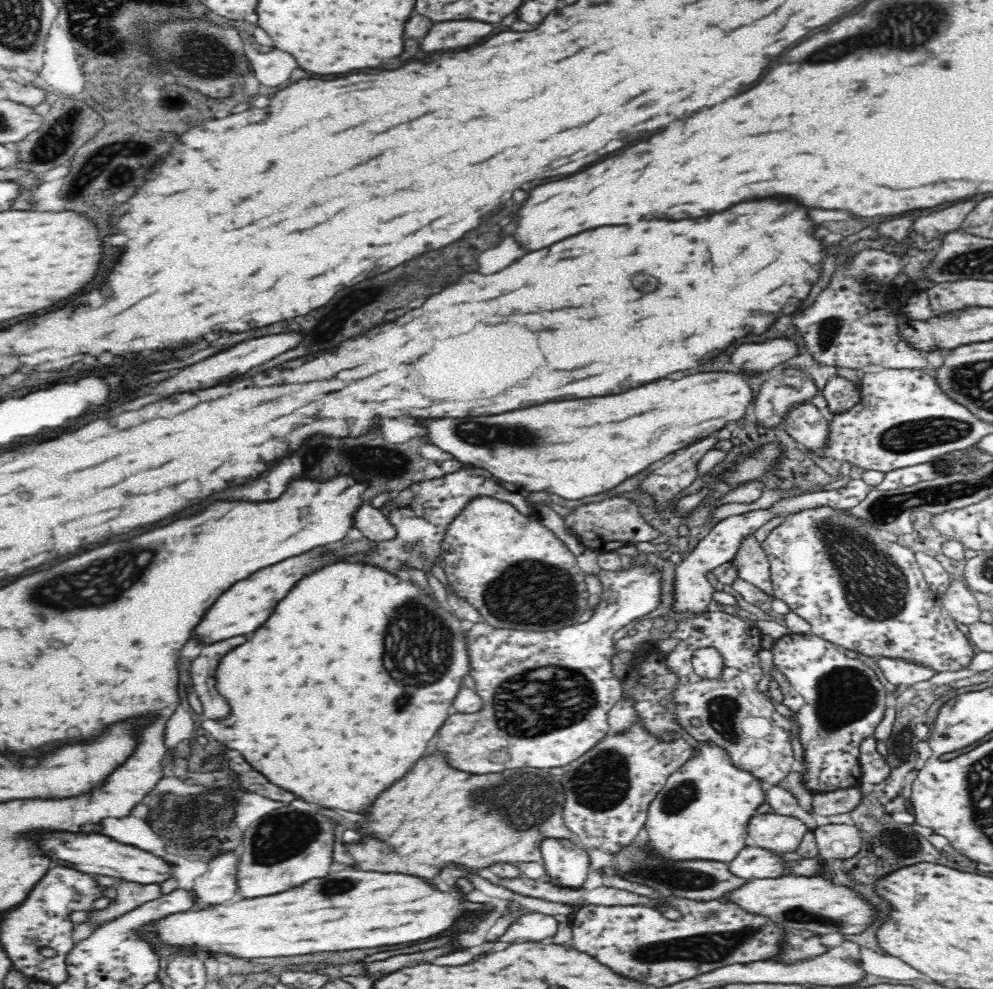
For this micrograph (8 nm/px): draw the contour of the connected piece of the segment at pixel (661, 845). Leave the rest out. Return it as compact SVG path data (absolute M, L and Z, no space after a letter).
M696 740L692 756L667 778L666 784L650 803L648 819L643 826L648 832L647 846L655 854L670 860L718 860L729 863L745 847L749 820L766 803L761 780L751 772L738 768L728 751L711 740Z

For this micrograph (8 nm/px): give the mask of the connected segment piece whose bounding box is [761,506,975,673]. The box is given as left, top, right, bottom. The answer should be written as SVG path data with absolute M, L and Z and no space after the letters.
M821 506L820 508L804 509L784 517L780 526L769 531L769 535L761 543L761 548L770 564L770 577L775 598L785 601L788 607L798 614L800 618L810 622L811 634L818 635L836 646L841 646L841 648L848 648L848 650L860 652L860 654L865 654L872 658L900 659L928 667L935 673L946 670L954 673L964 670L964 668L969 668L975 655L971 640L957 627L957 622L943 608L938 594L932 591L924 580L923 573L917 564L915 553L901 542L897 542L895 538L888 536L887 533L874 529L864 521L852 517L852 515L846 515L842 510Z

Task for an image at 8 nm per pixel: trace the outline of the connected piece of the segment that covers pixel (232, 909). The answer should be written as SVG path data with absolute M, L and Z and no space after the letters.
M342 870L336 874L328 874L326 878L310 880L294 890L274 896L262 896L258 900L254 898L234 904L212 904L202 909L192 908L188 912L176 912L178 916L168 914L158 920L150 920L140 930L152 932L164 945L180 948L181 951L204 950L209 954L226 954L234 958L274 958L418 942L420 938L426 940L448 930L460 916L466 914L460 908L464 904L464 896L458 894L458 890L440 892L434 886L426 884L422 878L382 872L368 872L376 876L376 884L370 884L370 888L374 890L362 890L360 884L352 880L354 872L360 870Z

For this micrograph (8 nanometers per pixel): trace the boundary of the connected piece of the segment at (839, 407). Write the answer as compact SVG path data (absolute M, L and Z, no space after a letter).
M840 374L832 375L822 391L828 401L830 412L838 414L838 412L850 410L860 400L861 386Z

